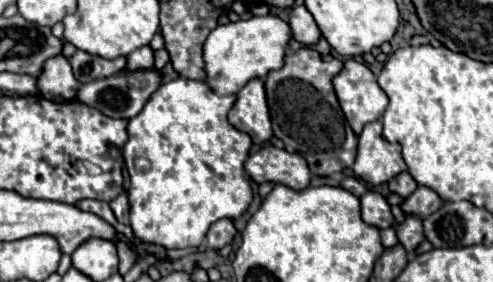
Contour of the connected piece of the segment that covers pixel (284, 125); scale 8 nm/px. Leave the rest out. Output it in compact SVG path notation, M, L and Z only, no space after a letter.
M302 48L288 52L284 66L270 72L264 80L274 136L284 142L288 152L300 154L308 162L310 172L318 178L352 168L356 158L356 134L348 126L330 82L340 68L340 60L324 60L316 50Z

